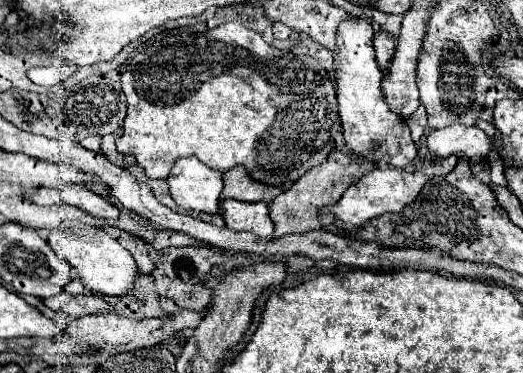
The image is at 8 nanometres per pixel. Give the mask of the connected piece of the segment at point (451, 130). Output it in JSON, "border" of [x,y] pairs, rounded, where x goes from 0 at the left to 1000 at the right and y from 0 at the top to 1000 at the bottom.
{"border":[[[862,332],[855,343],[839,343],[816,365],[816,391],[832,418],[862,418],[862,413],[893,413],[897,429],[920,434],[939,397],[939,375],[912,338],[881,338]]]}

